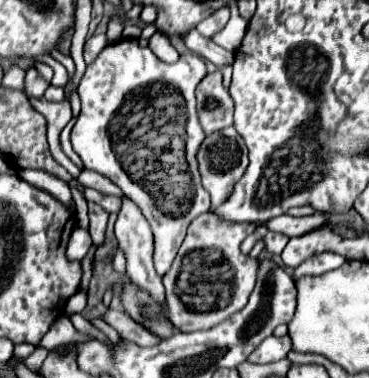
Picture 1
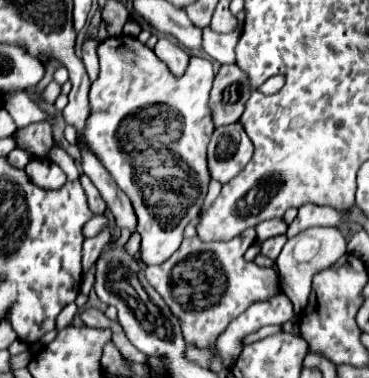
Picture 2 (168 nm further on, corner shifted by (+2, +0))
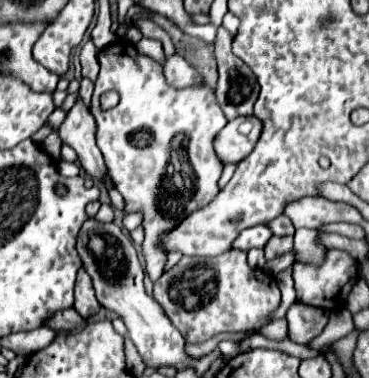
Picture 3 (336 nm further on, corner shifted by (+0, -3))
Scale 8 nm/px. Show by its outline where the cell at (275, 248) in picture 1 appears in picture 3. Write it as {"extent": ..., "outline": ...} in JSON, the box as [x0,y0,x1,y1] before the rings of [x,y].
{"extent":[264,235,292,261],"outline":[[[288,235],[288,237],[272,237],[272,239],[266,243],[266,247],[264,247],[268,261],[274,259],[274,257],[278,257],[278,255],[288,253],[290,249],[292,249],[292,237],[290,237],[290,235]]]}

